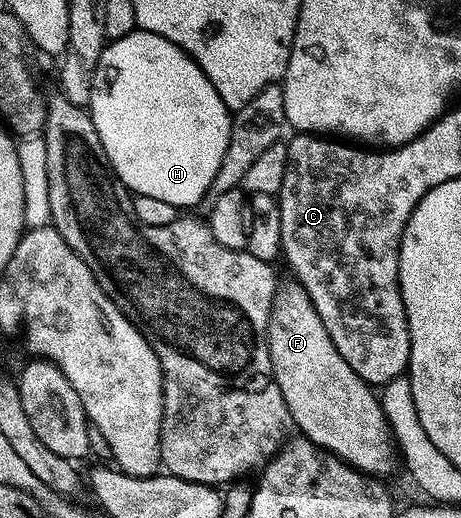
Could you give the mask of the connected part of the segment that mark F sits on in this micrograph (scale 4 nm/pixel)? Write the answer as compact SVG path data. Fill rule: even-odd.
M289 279L289 281L281 280L276 286L276 298L272 304L272 314L270 315L270 323L268 324L268 350L270 351L270 363L272 364L272 374L278 383L278 391L282 391L282 399L289 409L292 416L292 424L303 436L309 437L314 444L322 447L326 451L330 451L336 457L341 457L347 465L352 465L360 472L369 474L377 479L387 478L387 473L392 473L396 469L396 461L398 465L398 449L394 444L392 431L388 427L388 420L384 417L384 408L380 406L380 399L377 390L371 385L367 385L364 380L353 371L350 363L346 363L346 359L342 359L342 355L338 355L338 347L334 347L334 339L330 339L330 335L326 335L326 327L322 327L322 319L318 319L318 311L314 307L314 303L310 299L310 295L300 286L299 281Z

